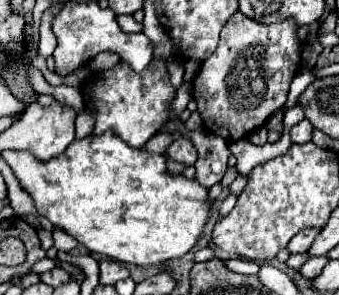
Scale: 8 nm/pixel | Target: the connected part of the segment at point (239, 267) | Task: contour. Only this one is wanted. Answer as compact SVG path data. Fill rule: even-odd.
M240 258L224 260L225 265L231 271L239 274L258 274L260 265L255 261L242 260Z

